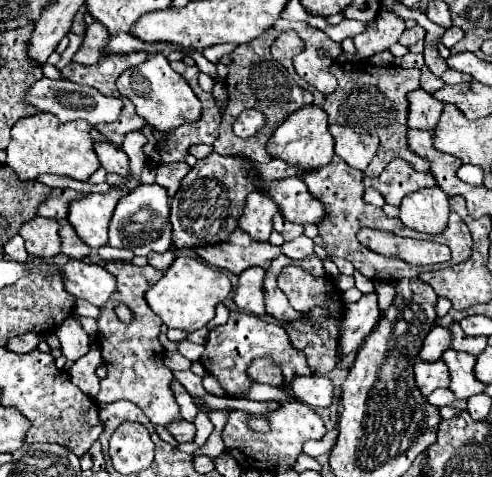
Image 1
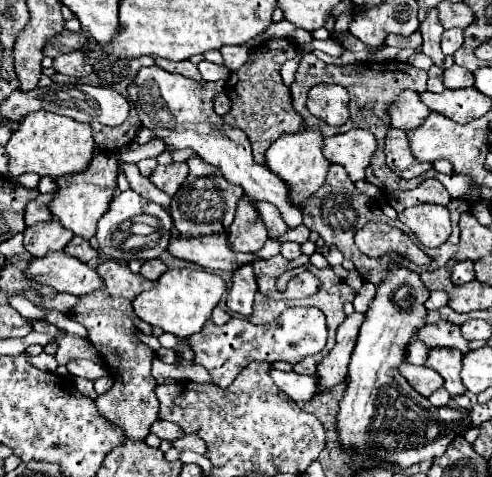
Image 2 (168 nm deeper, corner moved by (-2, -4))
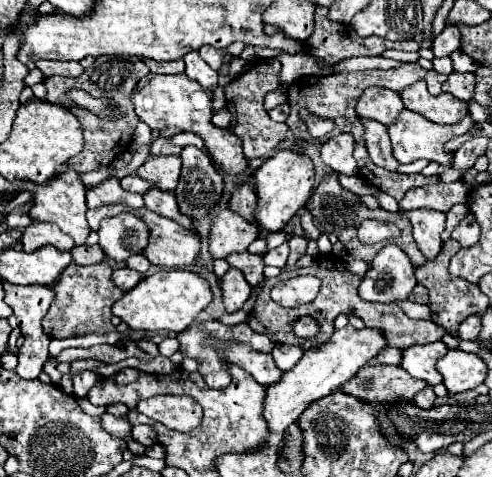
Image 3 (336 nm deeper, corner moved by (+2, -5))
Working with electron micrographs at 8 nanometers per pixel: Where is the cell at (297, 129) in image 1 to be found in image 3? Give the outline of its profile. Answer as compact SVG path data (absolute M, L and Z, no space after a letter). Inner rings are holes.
M276 151L254 173L258 193L258 223L268 231L284 229L286 223L306 205L314 191L314 165L310 157L298 151Z

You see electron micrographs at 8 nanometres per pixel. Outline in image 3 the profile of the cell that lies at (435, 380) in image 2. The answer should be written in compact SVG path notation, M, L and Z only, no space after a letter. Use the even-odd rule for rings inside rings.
M364 365L342 391L370 403L394 403L400 397L410 401L424 387L426 381L410 377L400 365Z

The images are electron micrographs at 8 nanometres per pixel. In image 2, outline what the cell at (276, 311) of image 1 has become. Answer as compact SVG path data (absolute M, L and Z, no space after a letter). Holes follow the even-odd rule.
M280 254L272 256L270 260L256 260L252 262L254 266L254 274L256 274L256 282L258 282L258 290L270 298L278 298L280 292L274 288L276 278L296 266L302 266L302 262L310 262L308 256L298 256L298 260L284 260Z

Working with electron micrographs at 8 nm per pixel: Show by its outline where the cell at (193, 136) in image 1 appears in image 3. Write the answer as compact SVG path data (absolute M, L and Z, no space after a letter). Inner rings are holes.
M144 59L144 63L150 67L152 73L164 73L164 75L174 75L174 73L184 73L184 61L166 61L166 63L158 63L154 59Z

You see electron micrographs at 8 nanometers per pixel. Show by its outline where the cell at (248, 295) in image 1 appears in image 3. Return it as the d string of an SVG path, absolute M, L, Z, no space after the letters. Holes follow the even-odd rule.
M230 267L224 277L220 277L220 287L222 287L222 301L228 313L242 309L252 291L248 281L242 277L242 271L234 267Z

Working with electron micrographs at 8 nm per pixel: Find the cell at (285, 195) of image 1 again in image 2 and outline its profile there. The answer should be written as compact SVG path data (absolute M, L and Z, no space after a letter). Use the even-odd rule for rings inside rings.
M160 66L142 68L132 86L128 86L130 100L136 106L136 112L146 128L154 132L154 136L162 138L168 150L174 148L192 148L202 160L216 166L222 176L244 188L246 196L256 200L272 202L280 212L286 226L292 230L302 224L300 208L292 206L288 200L288 186L274 176L266 166L260 166L252 158L252 148L248 136L240 128L230 128L218 114L214 112L214 96L224 90L224 82L204 82L204 80L190 80L180 74L170 74Z

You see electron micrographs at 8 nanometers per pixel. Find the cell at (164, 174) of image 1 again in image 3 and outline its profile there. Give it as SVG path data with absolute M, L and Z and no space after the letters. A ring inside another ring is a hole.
M148 157L136 173L162 191L174 191L180 177L180 157Z

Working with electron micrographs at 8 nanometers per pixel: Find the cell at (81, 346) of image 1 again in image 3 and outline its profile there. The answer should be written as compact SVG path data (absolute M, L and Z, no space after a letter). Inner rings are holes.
M82 371L82 373L72 373L72 381L74 381L74 395L84 397L88 395L88 391L98 383L100 375L96 371Z

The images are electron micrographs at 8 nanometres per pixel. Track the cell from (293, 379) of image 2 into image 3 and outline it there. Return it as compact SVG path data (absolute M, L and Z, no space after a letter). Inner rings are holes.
M234 345L234 349L230 349L230 361L246 369L258 383L266 387L282 379L282 371L276 367L272 355L254 353L252 349L246 349L244 345Z

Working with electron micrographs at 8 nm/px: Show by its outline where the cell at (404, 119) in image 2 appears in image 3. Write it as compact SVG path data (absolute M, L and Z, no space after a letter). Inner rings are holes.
M370 87L370 89L366 89L366 93L362 93L362 97L358 101L360 117L374 119L386 127L398 119L400 111L404 111L402 97L390 89Z

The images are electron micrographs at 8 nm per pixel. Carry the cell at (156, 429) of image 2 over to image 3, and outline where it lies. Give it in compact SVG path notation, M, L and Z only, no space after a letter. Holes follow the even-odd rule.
M136 425L132 429L132 439L136 439L144 447L154 447L154 445L160 443L158 433L156 433L156 429L152 425Z

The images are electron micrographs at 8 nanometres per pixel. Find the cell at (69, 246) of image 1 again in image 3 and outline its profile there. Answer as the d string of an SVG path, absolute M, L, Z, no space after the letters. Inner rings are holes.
M80 245L80 247L74 247L70 251L72 259L76 265L94 265L94 263L100 263L104 259L104 253L100 249L100 245Z

